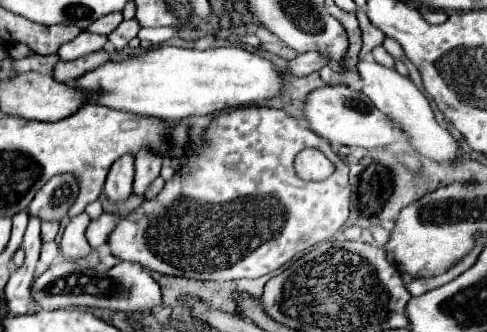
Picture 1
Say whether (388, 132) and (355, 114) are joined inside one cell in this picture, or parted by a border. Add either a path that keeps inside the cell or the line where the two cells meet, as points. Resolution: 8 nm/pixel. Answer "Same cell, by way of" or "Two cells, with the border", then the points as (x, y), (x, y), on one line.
Same cell, by way of (371, 127)

